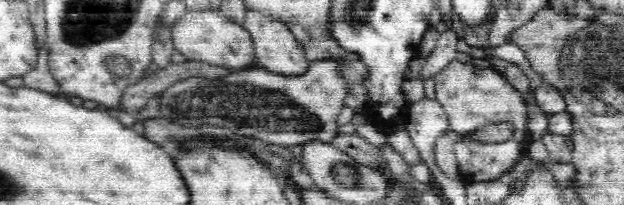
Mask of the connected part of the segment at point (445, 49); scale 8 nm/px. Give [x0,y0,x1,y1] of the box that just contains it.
[419,24,459,81]

